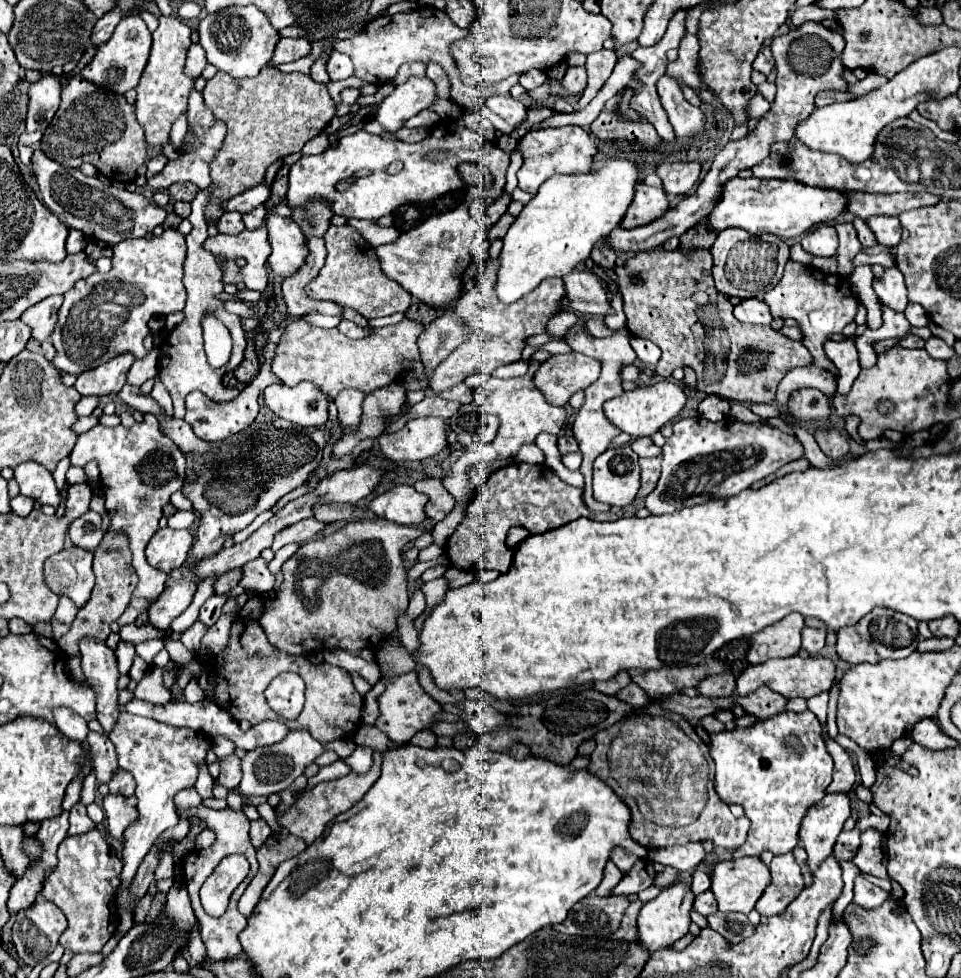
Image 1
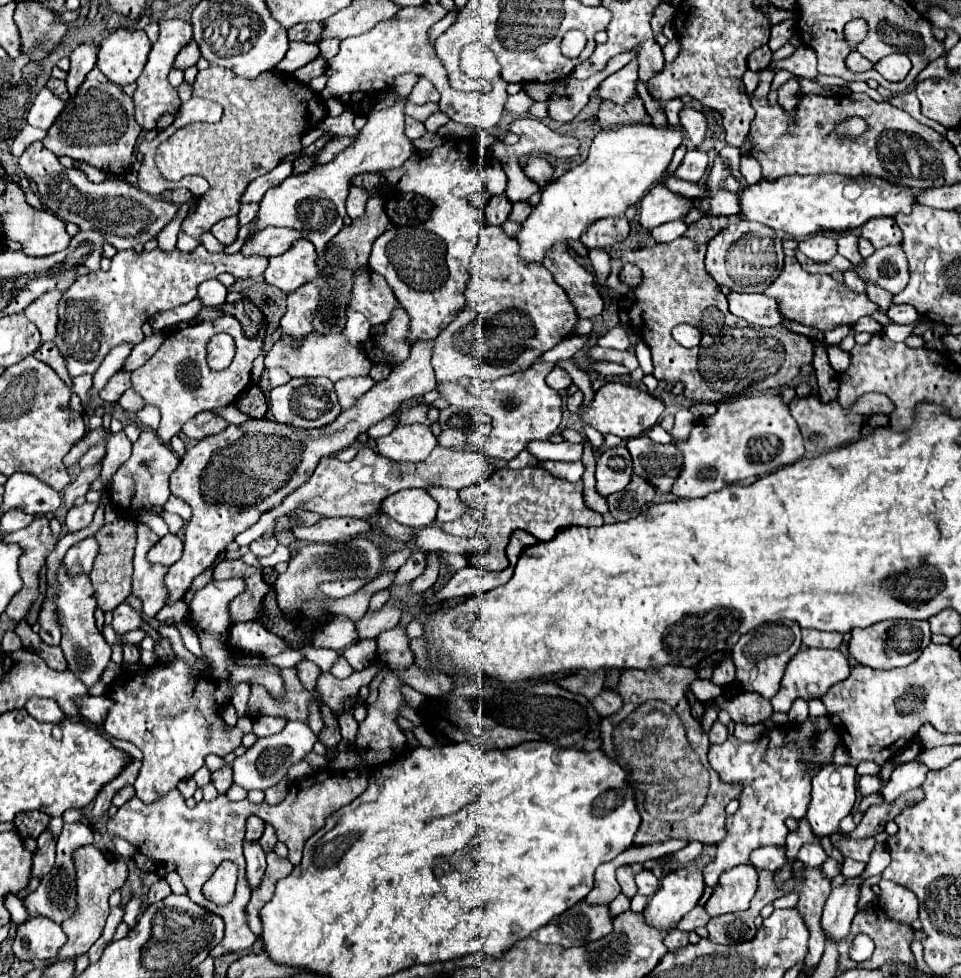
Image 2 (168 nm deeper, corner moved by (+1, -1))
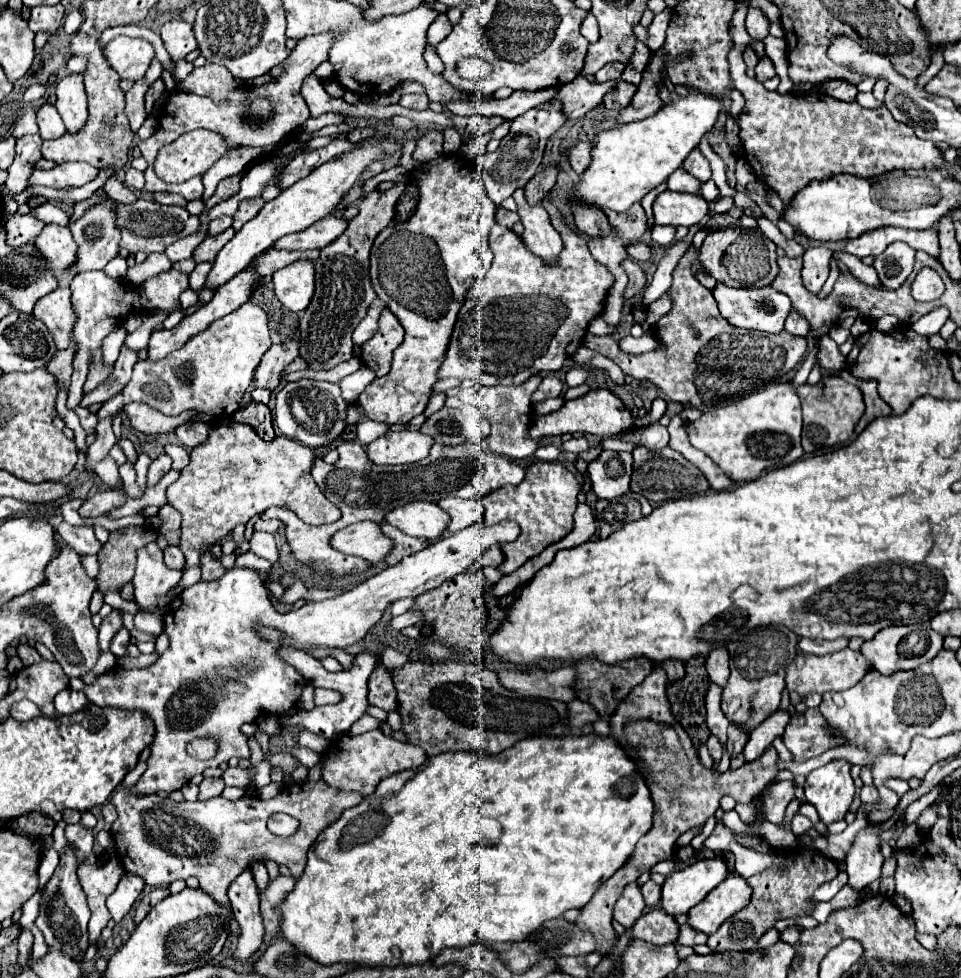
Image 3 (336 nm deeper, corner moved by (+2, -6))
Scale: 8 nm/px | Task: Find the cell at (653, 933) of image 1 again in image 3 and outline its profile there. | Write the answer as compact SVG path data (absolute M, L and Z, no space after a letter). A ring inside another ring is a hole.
M724 858L698 860L682 870L672 872L662 884L660 906L670 916L688 914L692 906L702 902L706 894L728 876Z

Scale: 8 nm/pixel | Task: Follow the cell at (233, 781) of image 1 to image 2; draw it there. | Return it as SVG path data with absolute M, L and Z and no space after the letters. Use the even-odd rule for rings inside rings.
M223 767L223 769L215 771L215 773L211 773L211 783L215 785L215 789L219 793L225 793L231 787L231 783L233 783L233 777L231 775L233 773L229 771L229 767Z

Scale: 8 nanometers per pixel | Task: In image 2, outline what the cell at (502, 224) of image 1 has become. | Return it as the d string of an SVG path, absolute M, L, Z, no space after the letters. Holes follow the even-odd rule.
M521 201L521 203L513 203L513 211L511 211L511 221L519 221L519 223L523 223L529 215L531 215L531 211L533 211L533 207L529 205L529 201Z

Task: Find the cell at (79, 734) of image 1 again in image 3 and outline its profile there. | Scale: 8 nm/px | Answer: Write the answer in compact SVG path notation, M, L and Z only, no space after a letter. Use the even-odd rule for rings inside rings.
M20 700L20 702L16 702L16 704L12 706L10 716L16 718L16 720L20 720L20 722L28 722L28 720L34 720L34 718L42 716L42 712L40 712L40 708L36 708L36 704L32 704L30 700Z

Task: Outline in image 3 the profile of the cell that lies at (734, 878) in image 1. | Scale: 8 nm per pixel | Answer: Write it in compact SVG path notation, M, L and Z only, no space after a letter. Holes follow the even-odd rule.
M730 874L700 904L690 908L688 924L698 932L712 934L724 920L740 912L740 908L746 908L750 898L750 884L740 874Z

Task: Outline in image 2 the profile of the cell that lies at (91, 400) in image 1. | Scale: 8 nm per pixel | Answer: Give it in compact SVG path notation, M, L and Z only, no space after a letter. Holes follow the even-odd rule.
M121 343L117 347L113 347L113 351L109 351L109 355L105 357L105 361L101 363L101 367L97 369L97 373L93 375L93 389L91 389L91 395L97 395L97 391L101 391L101 387L109 381L109 377L119 371L125 363L125 359L129 357L133 345L131 343Z

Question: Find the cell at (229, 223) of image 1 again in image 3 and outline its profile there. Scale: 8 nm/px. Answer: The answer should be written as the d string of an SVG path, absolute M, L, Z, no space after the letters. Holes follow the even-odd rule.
M228 228L228 230L224 230L224 232L218 234L218 236L206 238L206 240L194 250L194 260L196 260L198 264L200 264L200 262L214 262L216 256L218 256L218 252L224 248L224 244L226 244L232 236L234 236L234 230Z

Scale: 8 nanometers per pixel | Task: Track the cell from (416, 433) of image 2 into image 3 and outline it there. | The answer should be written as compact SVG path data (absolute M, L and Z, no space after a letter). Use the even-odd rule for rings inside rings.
M418 430L388 432L368 444L368 458L374 464L412 464L428 456L434 440Z

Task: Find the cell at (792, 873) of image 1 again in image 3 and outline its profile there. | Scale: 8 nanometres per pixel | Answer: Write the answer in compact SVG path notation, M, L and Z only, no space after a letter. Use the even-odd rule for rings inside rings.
M796 814L796 816L792 818L790 830L792 830L792 834L794 834L796 838L800 838L800 836L808 834L808 830L812 830L812 822L810 822L806 816L800 816L800 814Z

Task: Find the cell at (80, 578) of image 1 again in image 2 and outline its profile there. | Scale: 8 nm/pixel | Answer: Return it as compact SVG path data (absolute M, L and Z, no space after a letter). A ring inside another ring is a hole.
M87 537L87 539L75 543L67 551L63 563L69 569L69 573L89 573L97 551L99 551L99 545L97 545L95 537Z

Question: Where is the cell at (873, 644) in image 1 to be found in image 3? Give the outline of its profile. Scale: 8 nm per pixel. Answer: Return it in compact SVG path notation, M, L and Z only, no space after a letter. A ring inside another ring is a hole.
M892 626L878 632L872 640L866 640L860 648L860 654L872 664L880 674L896 674L900 670L912 670L918 666L918 656L902 656L898 646L910 634L906 626Z

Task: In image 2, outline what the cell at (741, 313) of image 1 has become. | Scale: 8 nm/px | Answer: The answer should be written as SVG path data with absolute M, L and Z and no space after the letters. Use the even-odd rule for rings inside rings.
M731 291L727 295L729 311L751 325L757 327L775 327L783 321L783 315L779 311L779 305L775 299L763 295L763 293L737 293Z

